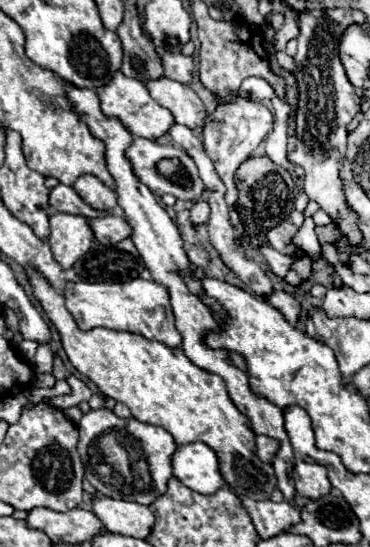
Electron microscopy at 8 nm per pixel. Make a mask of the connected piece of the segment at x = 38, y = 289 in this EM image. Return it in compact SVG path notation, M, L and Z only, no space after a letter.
M29 272L29 280L35 298L55 324L63 350L75 370L87 376L105 396L123 402L135 420L167 430L177 444L205 442L213 448L219 458L219 472L237 496L249 496L253 500L271 498L277 484L273 466L259 460L251 422L231 402L221 376L195 366L181 348L167 348L165 344L145 340L139 334L121 336L111 330L83 332L67 312L63 296L53 290L45 276Z

